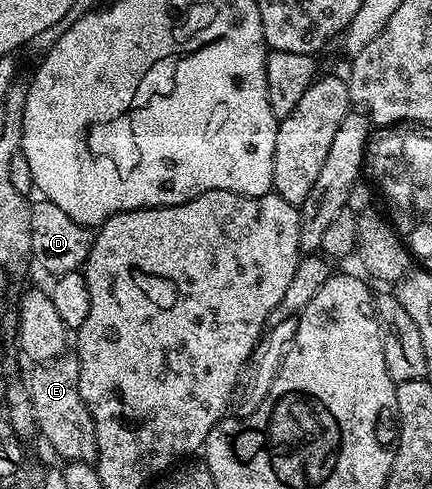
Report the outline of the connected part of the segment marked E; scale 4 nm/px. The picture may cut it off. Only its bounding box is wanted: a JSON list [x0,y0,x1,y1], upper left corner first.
[27,352,97,463]

